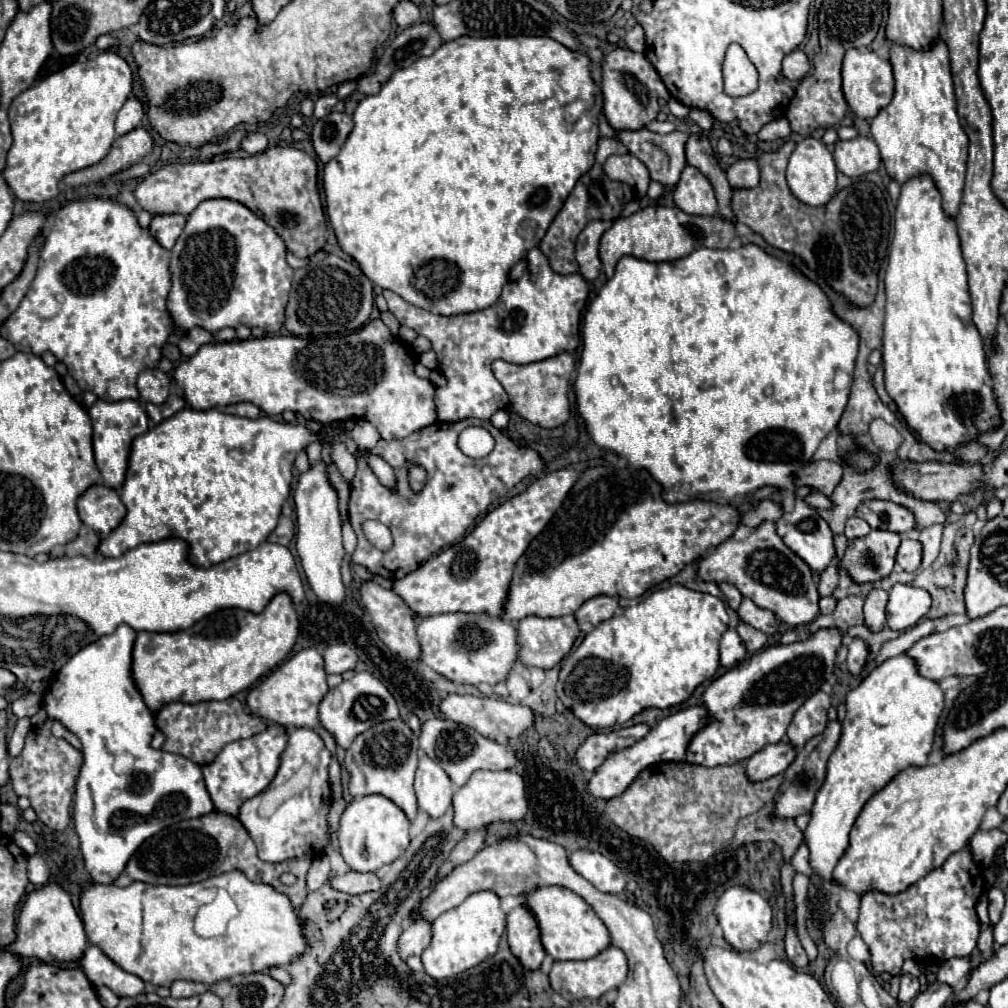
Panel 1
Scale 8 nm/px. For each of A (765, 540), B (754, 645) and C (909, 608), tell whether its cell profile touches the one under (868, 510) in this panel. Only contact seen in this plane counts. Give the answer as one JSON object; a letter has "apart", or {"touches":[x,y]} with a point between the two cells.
{"A":"apart","B":"apart","C":"apart"}

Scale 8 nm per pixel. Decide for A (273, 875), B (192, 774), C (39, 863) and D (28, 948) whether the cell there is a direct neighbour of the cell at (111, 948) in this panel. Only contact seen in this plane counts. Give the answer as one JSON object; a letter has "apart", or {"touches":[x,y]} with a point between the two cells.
{"A":{"touches":[166,884]},"B":{"touches":[102,883]},"C":"apart","D":{"touches":[84,929]}}

